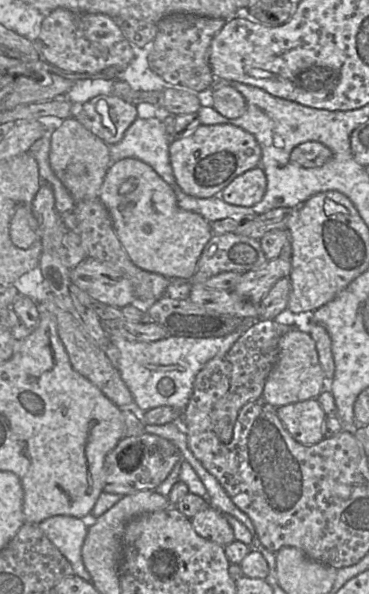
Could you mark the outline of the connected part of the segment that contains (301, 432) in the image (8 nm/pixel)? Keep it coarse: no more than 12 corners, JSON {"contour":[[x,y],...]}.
{"contour":[[317,399],[278,407],[289,434],[303,445],[325,438],[327,415]]}

